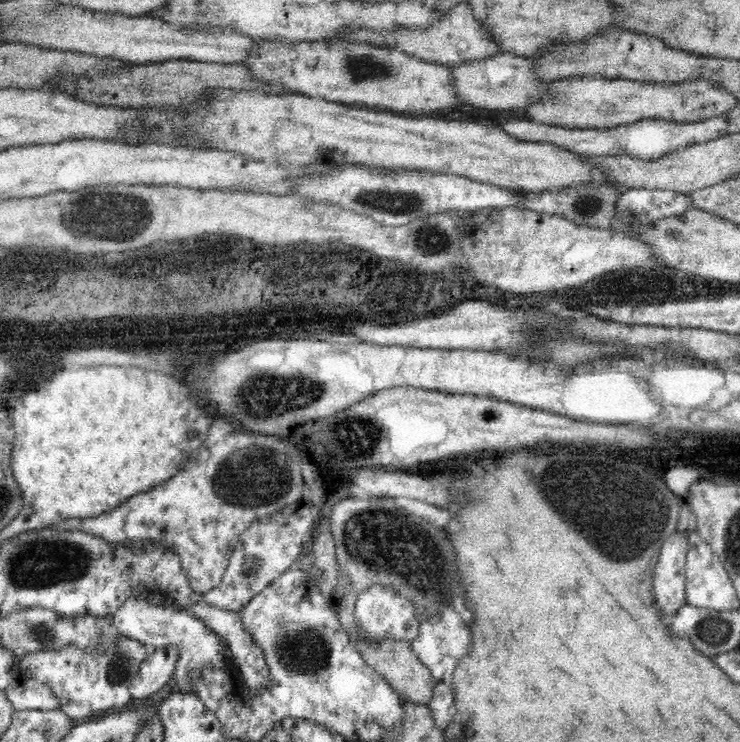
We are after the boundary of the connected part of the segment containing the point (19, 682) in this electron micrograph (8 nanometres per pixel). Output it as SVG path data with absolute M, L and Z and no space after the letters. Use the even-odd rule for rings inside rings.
M16 675L13 683L5 690L16 710L37 708L45 711L62 711L60 697L49 684L37 678L20 678Z

